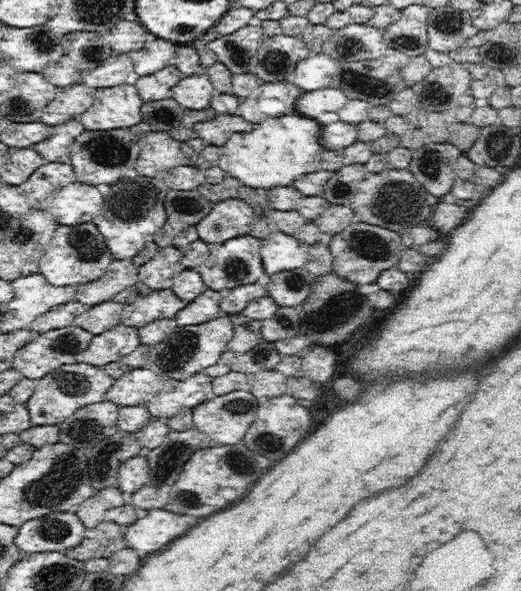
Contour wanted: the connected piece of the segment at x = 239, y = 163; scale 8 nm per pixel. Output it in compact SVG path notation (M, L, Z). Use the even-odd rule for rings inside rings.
M295 113L265 119L255 125L251 133L233 133L224 143L225 154L218 166L229 176L241 179L249 187L272 187L289 185L305 173L321 169L321 157L325 148L319 145L319 123L315 119L297 117Z

